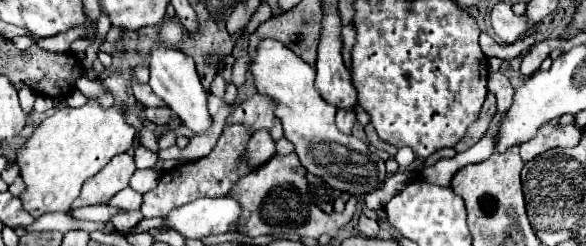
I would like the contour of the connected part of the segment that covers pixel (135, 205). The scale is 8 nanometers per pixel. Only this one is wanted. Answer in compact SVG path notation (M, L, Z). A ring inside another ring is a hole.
M126 188L126 190L118 192L114 198L110 198L106 204L108 206L118 206L118 208L124 208L124 210L140 210L142 194L134 192L132 188Z

